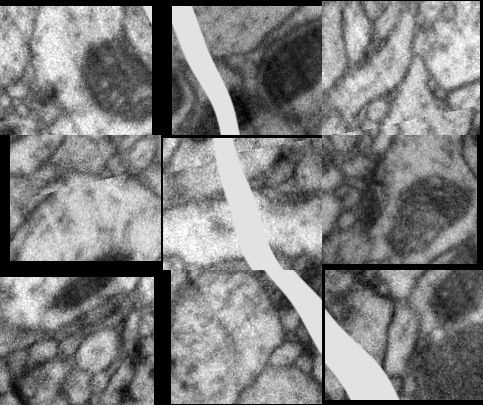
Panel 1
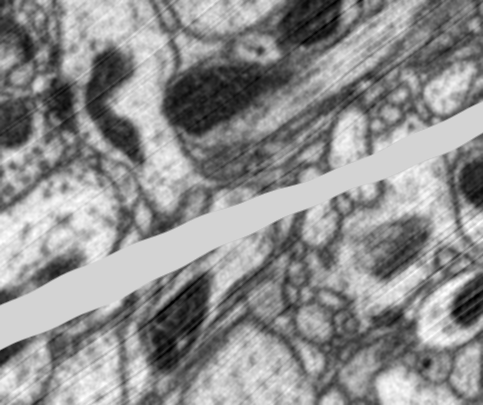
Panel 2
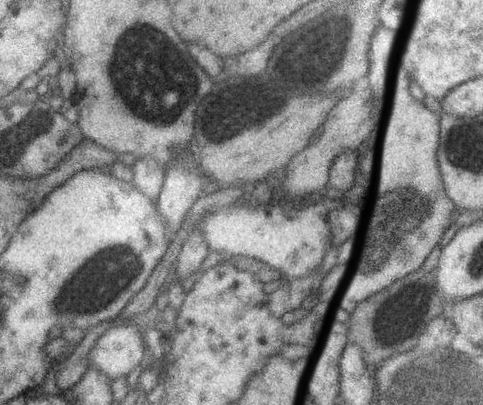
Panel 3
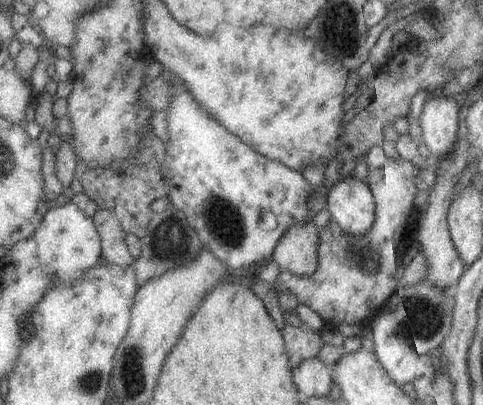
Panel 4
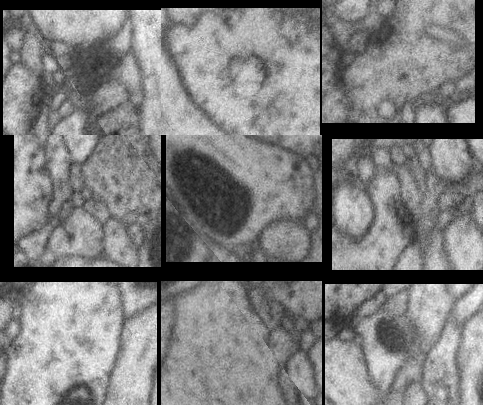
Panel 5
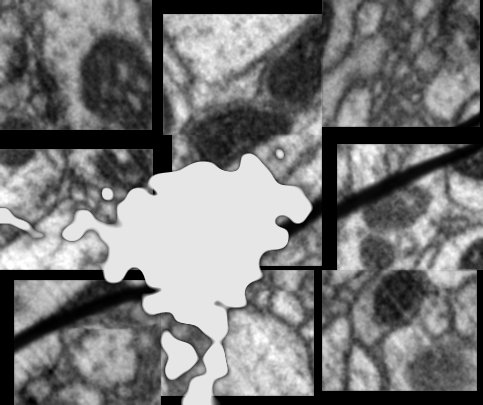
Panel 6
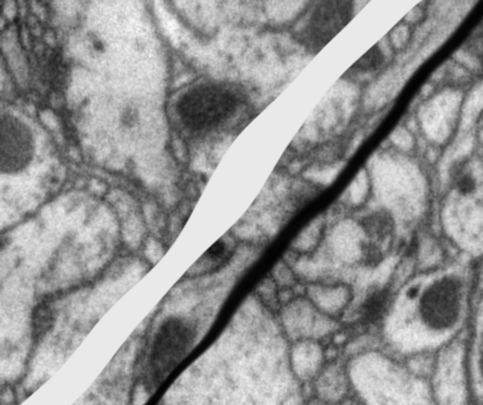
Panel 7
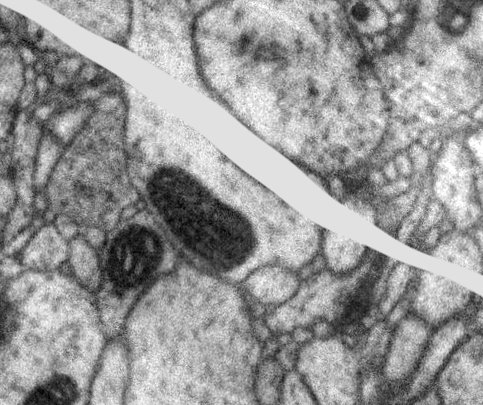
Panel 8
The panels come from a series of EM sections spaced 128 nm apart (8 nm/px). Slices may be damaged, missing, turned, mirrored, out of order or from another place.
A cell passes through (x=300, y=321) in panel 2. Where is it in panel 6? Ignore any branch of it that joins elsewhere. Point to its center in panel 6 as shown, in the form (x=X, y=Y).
(x=288, y=275)

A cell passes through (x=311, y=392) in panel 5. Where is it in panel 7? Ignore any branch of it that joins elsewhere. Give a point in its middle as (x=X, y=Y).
(x=308, y=359)

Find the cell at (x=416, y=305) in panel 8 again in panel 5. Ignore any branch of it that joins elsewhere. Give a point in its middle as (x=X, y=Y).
(x=466, y=247)

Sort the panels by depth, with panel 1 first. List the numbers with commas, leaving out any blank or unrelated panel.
1, 3, 6, 2, 7, 4, 5, 8

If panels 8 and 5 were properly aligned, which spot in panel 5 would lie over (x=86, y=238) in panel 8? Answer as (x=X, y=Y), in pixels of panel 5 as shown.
(x=113, y=231)

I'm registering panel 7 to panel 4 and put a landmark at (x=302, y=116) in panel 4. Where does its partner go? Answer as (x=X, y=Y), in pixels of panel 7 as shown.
(x=325, y=128)

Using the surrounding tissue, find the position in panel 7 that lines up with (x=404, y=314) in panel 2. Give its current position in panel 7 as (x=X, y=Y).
(x=392, y=299)

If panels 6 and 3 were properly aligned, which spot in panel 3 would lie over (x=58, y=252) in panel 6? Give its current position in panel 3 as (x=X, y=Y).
(x=77, y=225)

